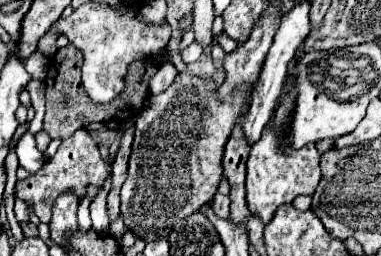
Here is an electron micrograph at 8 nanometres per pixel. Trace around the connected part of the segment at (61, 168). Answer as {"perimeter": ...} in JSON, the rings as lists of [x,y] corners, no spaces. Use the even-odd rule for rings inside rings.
{"perimeter":[[[78,129],[70,135],[68,141],[64,141],[58,147],[56,155],[50,161],[46,161],[34,177],[28,177],[28,179],[16,183],[16,197],[34,203],[34,209],[36,209],[36,215],[40,217],[40,221],[48,223],[50,215],[52,215],[52,205],[54,205],[56,197],[60,193],[64,193],[64,189],[72,189],[74,193],[78,193],[78,197],[84,197],[88,185],[104,185],[106,175],[108,175],[108,165],[100,157],[96,141],[90,137],[90,133],[86,129]]]}

